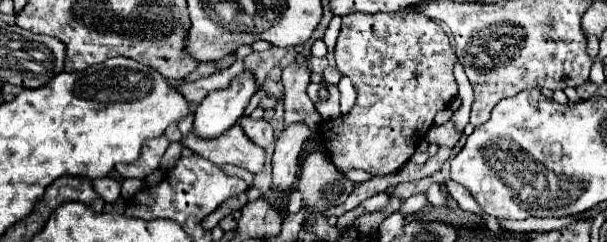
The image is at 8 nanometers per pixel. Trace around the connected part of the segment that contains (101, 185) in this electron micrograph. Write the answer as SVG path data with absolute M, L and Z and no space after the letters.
M113 177L97 179L97 181L93 181L93 187L95 187L95 191L105 199L105 203L113 203L113 201L117 201L119 195L121 195L121 185L119 185L119 181L113 179Z

